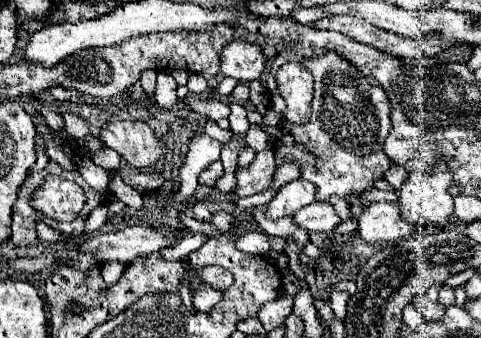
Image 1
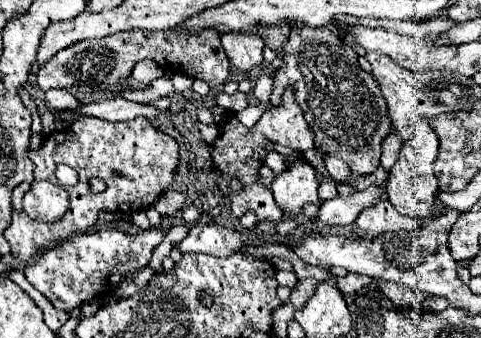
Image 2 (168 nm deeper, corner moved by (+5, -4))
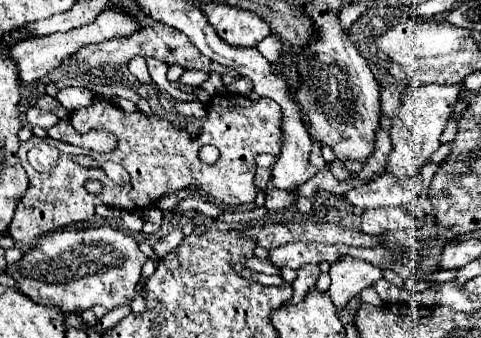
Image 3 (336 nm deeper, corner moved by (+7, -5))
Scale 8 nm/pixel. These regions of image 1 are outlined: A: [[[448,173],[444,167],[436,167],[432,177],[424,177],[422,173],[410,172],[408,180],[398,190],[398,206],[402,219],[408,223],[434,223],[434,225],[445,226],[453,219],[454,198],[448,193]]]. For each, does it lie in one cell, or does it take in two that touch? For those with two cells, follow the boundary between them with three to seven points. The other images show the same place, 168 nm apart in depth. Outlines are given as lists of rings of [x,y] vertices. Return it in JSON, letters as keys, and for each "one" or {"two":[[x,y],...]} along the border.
{"A":"one"}

